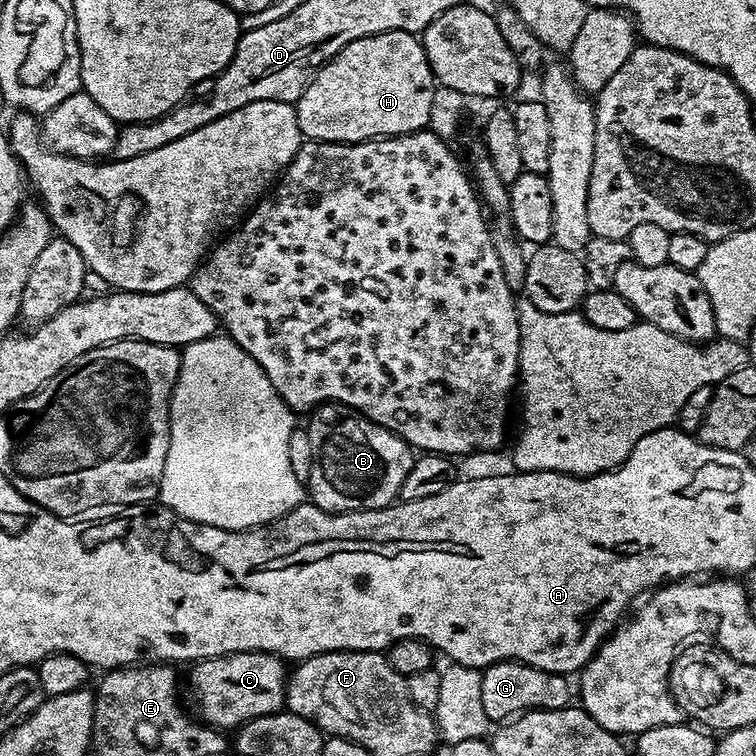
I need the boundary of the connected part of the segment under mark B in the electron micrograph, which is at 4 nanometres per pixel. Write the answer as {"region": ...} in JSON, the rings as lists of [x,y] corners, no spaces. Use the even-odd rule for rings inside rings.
{"region":[[[329,402],[321,404],[306,423],[306,431],[310,438],[310,478],[306,481],[306,492],[311,503],[316,504],[327,512],[359,512],[386,508],[399,497],[400,487],[410,474],[410,466],[414,459],[414,449],[400,436],[395,436],[381,424],[375,424],[361,416],[359,412],[337,406]]]}

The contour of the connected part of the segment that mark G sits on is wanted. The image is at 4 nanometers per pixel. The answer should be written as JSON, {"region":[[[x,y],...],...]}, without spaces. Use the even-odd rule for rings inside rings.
{"region":[[[503,660],[481,671],[482,705],[489,722],[507,722],[522,712],[536,708],[554,710],[569,707],[574,688],[568,685],[569,677],[558,672],[538,670],[517,660]]]}

